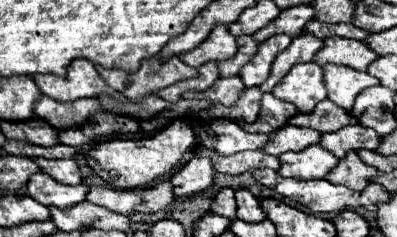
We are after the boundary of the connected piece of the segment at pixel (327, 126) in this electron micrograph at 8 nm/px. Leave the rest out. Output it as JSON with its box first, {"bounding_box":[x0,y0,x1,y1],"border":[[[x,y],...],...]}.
{"bounding_box":[290,100,358,132],"border":[[[322,100],[312,114],[296,114],[294,120],[290,120],[290,124],[296,126],[306,126],[306,128],[314,128],[318,132],[336,132],[348,124],[358,124],[358,120],[346,112],[344,108],[334,106],[330,100]]]}

